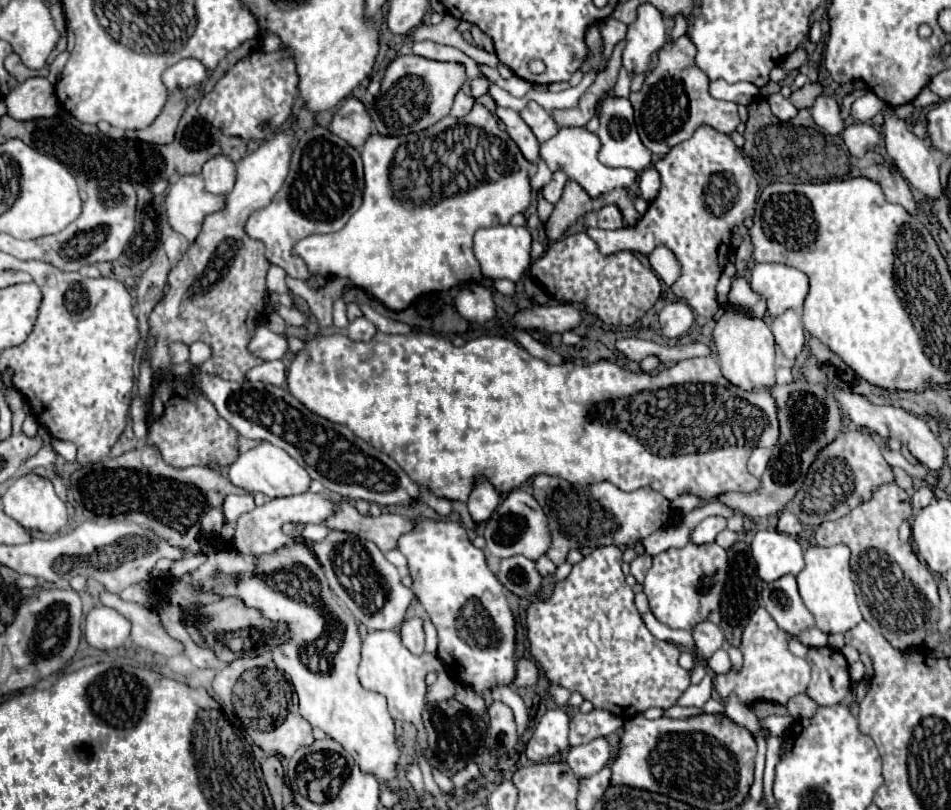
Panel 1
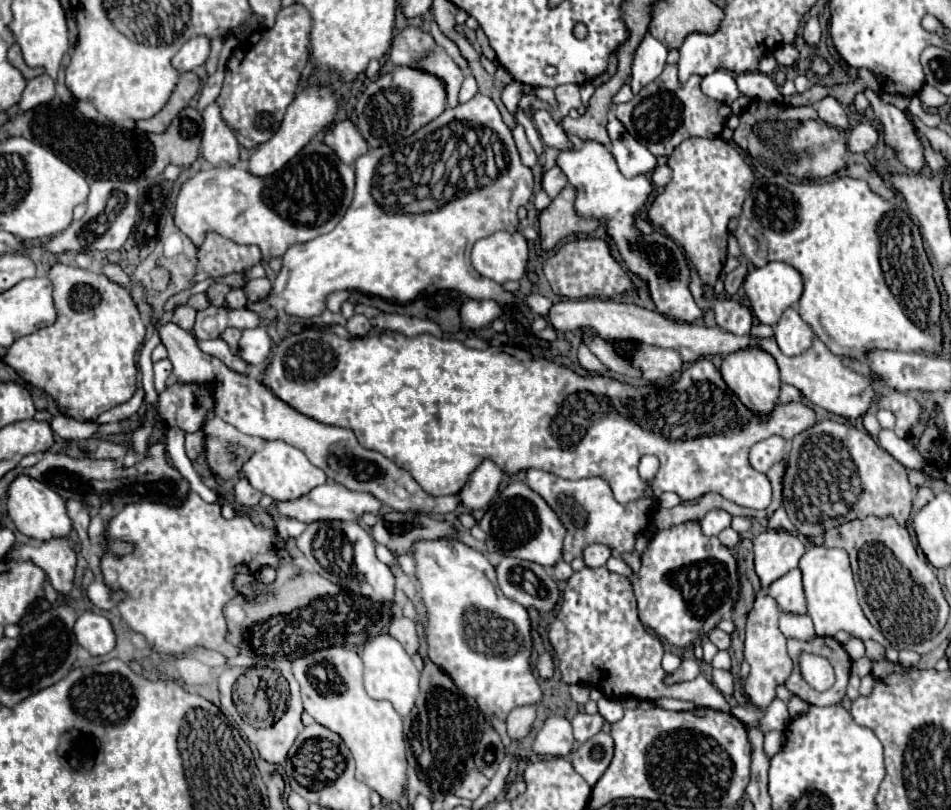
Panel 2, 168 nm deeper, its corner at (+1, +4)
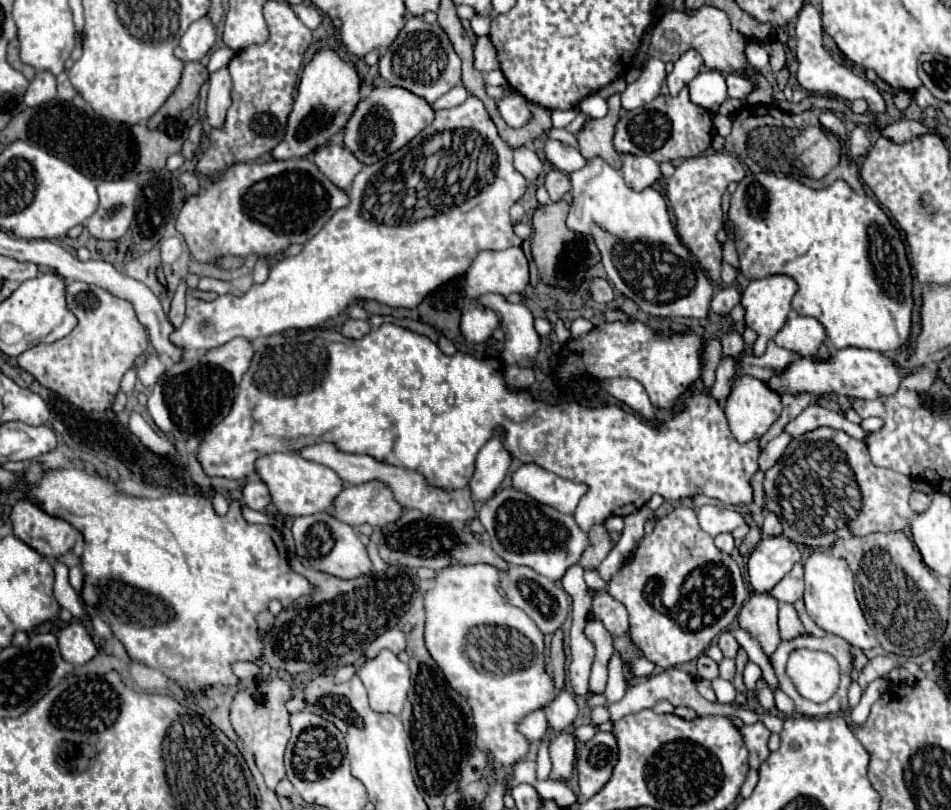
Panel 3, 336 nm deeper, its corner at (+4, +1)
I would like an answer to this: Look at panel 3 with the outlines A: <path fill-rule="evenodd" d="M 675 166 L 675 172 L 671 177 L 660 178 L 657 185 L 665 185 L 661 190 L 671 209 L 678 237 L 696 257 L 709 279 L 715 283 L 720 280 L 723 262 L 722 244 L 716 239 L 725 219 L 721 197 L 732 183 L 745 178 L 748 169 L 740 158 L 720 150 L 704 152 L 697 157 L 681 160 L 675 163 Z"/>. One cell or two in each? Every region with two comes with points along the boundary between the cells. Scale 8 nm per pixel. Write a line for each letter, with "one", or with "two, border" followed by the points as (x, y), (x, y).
A: one

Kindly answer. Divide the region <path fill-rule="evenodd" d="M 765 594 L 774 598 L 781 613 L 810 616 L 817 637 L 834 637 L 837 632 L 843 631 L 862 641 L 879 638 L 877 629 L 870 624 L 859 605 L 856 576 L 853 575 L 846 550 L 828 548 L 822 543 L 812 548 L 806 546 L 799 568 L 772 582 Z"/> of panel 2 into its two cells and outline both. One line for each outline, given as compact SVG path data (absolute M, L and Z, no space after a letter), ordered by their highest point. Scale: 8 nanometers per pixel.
M822 543L818 546L806 546L804 554L799 561L807 615L812 618L815 626L815 636L834 637L837 632L843 631L851 637L878 640L877 629L870 624L868 618L859 605L858 585L853 575L849 554L840 548L828 548Z
M795 568L767 588L765 594L774 598L781 613L807 615L801 570Z

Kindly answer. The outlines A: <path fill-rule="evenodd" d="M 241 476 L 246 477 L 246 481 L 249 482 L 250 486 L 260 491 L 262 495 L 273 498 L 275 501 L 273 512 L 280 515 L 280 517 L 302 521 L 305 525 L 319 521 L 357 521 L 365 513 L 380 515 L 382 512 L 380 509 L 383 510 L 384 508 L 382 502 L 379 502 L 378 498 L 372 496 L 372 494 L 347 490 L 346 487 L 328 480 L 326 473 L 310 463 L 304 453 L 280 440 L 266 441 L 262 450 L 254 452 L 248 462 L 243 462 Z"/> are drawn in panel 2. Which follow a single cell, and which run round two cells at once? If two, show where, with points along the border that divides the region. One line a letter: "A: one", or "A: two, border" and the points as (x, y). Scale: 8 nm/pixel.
A: two, border (328, 480), (316, 485), (298, 497), (275, 502)

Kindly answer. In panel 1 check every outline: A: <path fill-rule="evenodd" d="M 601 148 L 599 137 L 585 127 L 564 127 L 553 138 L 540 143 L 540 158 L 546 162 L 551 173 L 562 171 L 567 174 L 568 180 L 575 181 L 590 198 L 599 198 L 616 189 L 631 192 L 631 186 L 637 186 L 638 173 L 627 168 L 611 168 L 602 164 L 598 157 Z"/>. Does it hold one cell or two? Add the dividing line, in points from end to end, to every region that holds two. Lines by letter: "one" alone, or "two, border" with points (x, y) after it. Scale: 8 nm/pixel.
A: one

